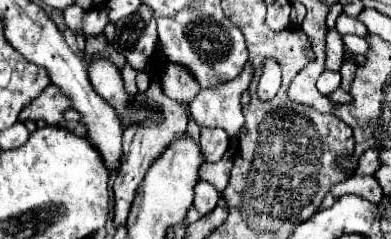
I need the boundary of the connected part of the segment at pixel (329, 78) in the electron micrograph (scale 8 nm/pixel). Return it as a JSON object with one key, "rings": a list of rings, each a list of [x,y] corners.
{"rings":[[[324,71],[324,73],[318,77],[318,81],[316,81],[316,89],[318,89],[322,95],[332,93],[338,85],[340,85],[340,73],[338,73],[338,71]]]}

